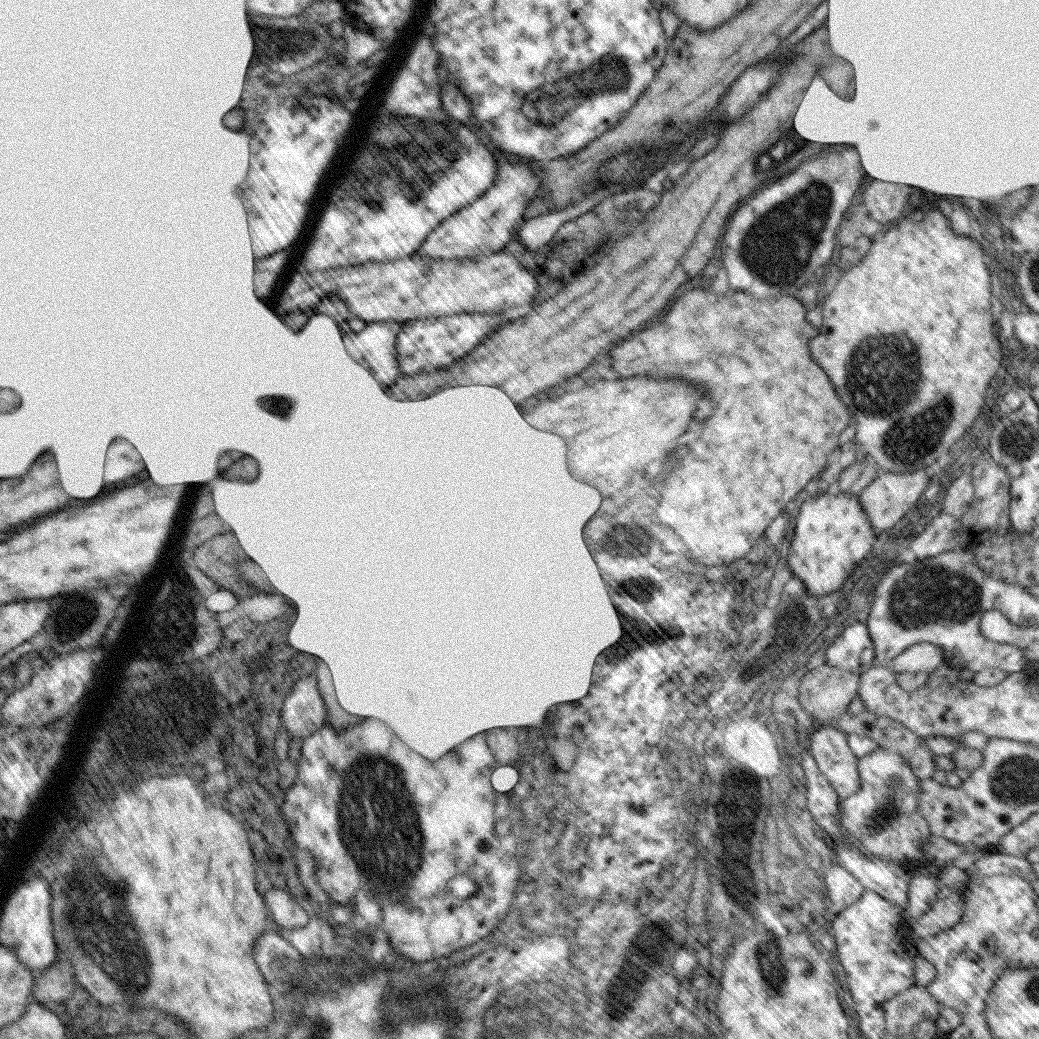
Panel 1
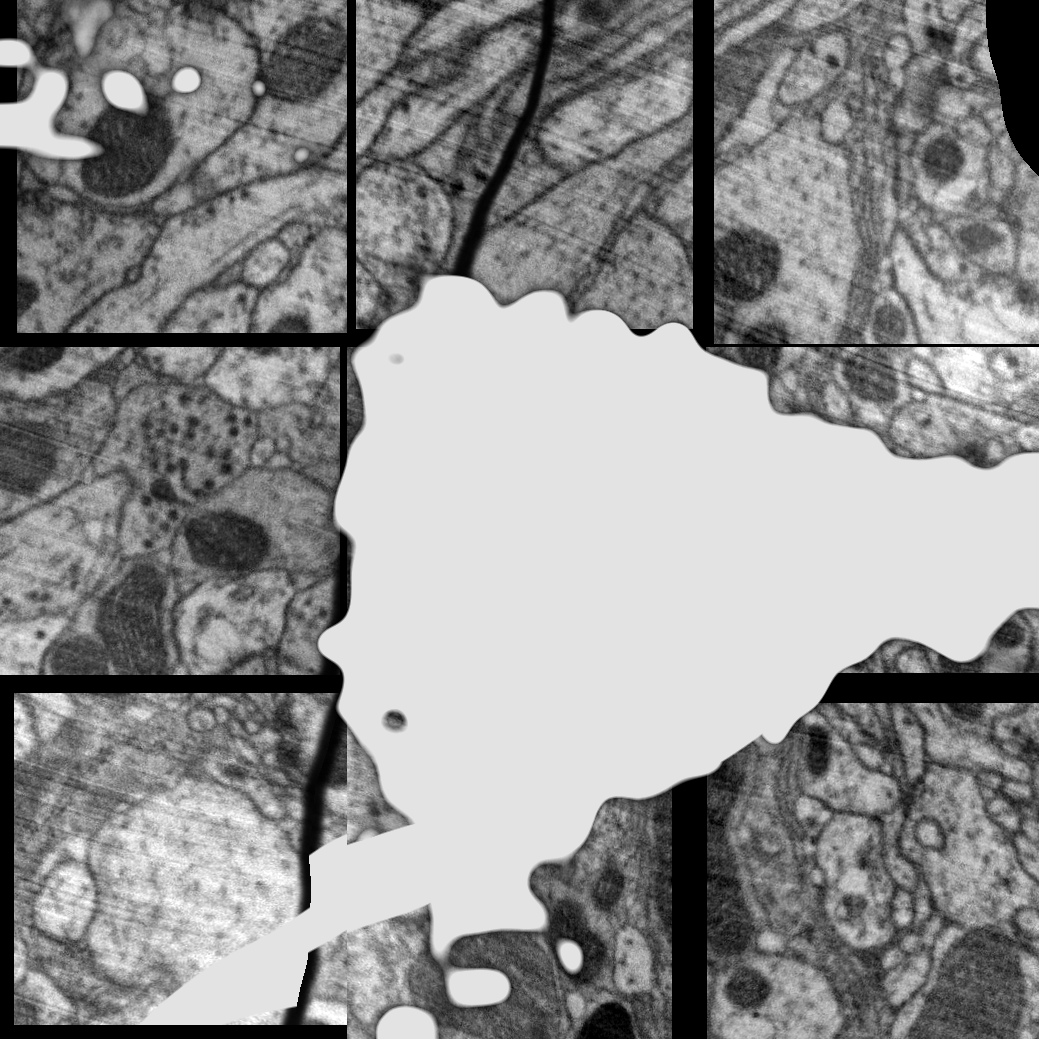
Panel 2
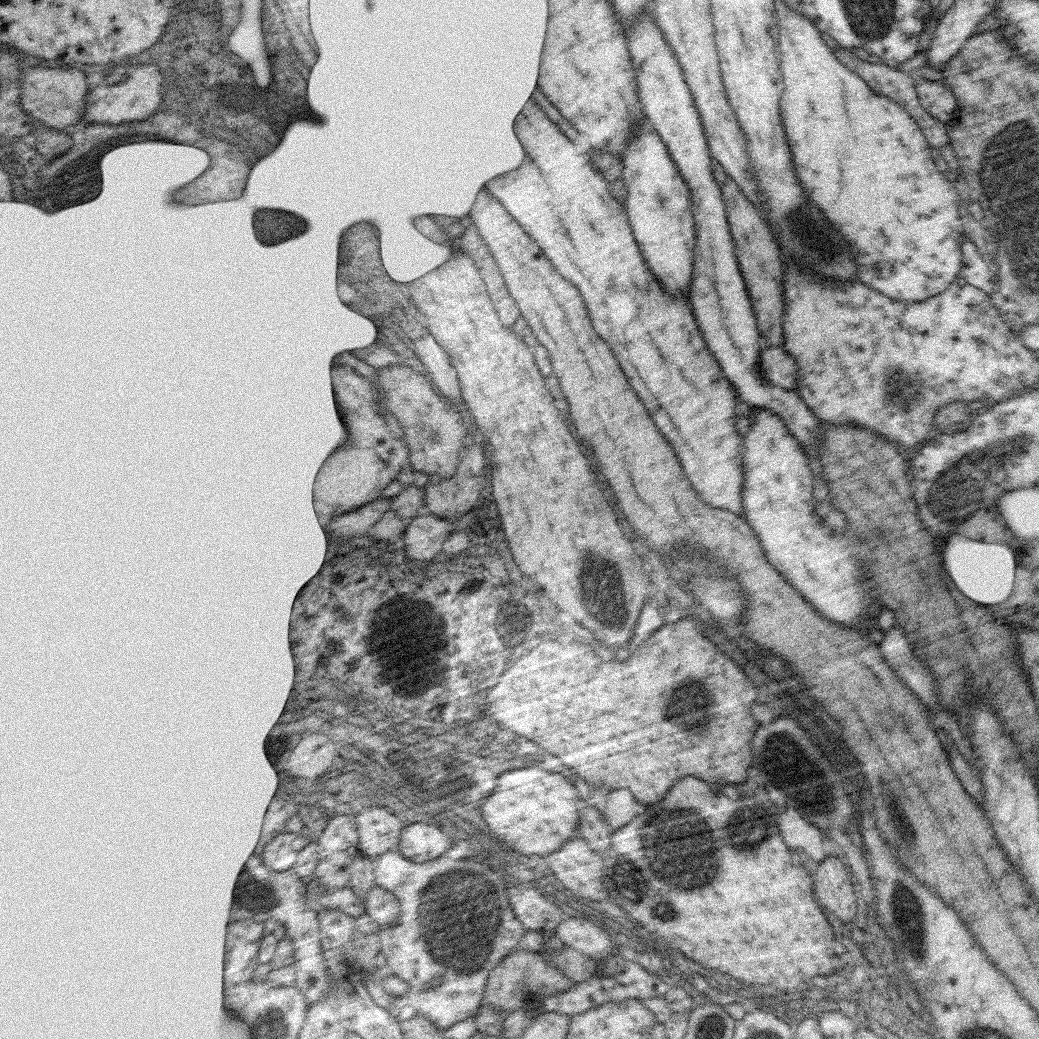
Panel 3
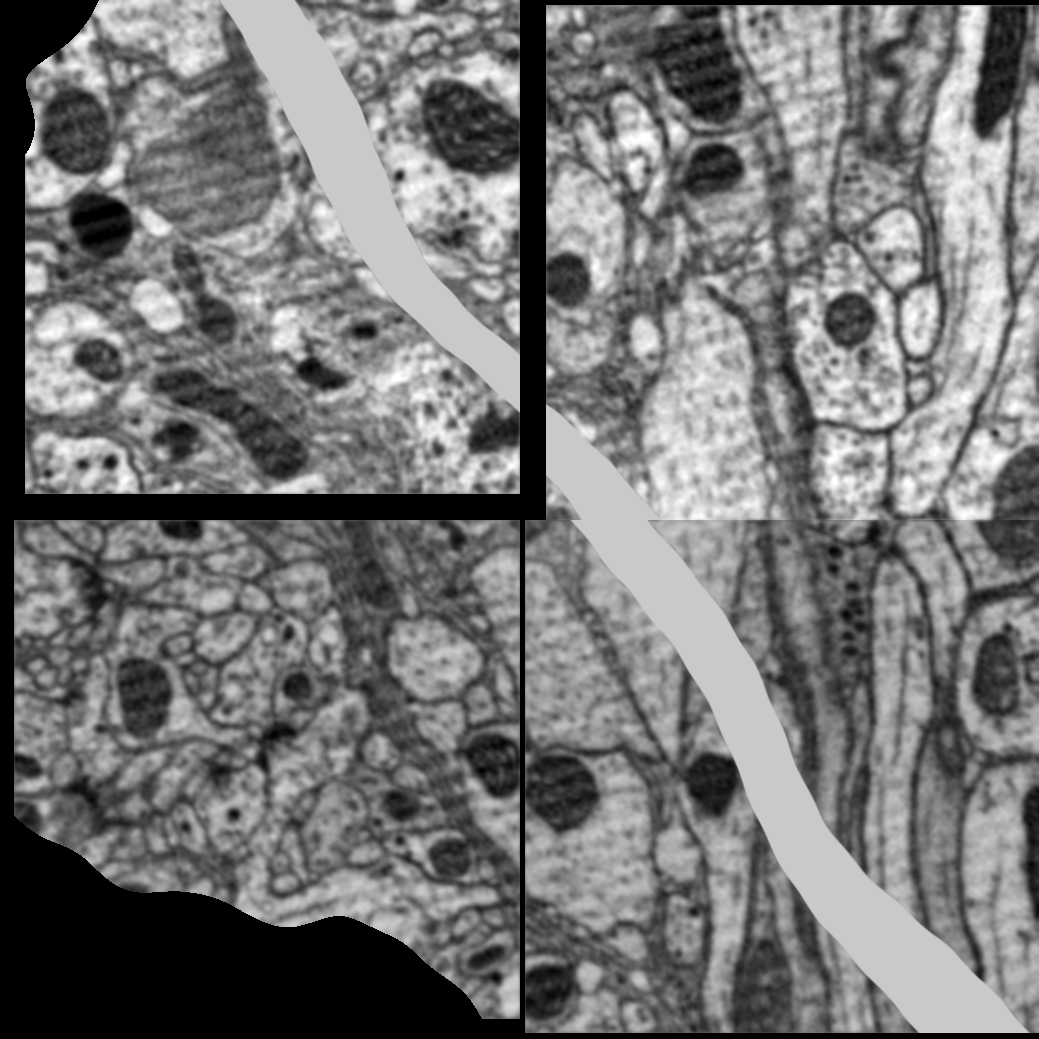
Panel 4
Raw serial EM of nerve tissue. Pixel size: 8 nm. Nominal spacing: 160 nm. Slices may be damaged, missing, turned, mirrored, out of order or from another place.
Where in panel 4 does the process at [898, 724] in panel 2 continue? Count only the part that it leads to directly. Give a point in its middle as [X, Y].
[149, 705]

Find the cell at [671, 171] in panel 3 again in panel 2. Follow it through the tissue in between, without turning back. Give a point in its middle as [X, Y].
[264, 266]

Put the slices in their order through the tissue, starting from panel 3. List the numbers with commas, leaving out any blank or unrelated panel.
3, 1, 4, 2

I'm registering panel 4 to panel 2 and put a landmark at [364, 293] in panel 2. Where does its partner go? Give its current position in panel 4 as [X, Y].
[821, 401]

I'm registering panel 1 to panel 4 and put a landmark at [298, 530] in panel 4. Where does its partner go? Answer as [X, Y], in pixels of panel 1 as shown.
[783, 740]

